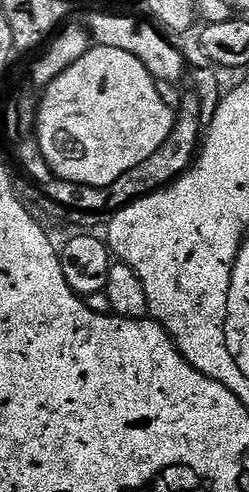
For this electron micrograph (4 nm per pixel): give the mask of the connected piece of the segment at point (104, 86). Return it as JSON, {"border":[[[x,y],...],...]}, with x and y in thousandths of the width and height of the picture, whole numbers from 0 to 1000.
{"border":[[[361,96],[345,110],[213,159],[153,197],[153,236],[137,272],[193,343],[225,350],[241,368],[337,374],[402,386],[470,370],[486,354],[566,337],[679,280],[703,260],[707,222],[663,211],[639,173],[582,142],[554,116],[466,98]]]}

